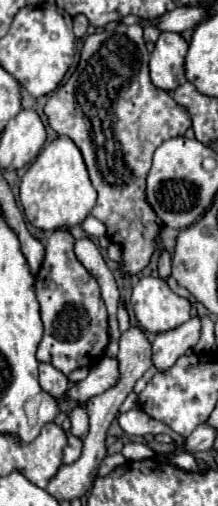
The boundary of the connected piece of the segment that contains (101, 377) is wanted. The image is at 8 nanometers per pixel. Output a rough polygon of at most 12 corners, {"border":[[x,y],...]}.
{"border":[[104,355],[90,375],[70,389],[88,401],[120,379],[118,359]]}

